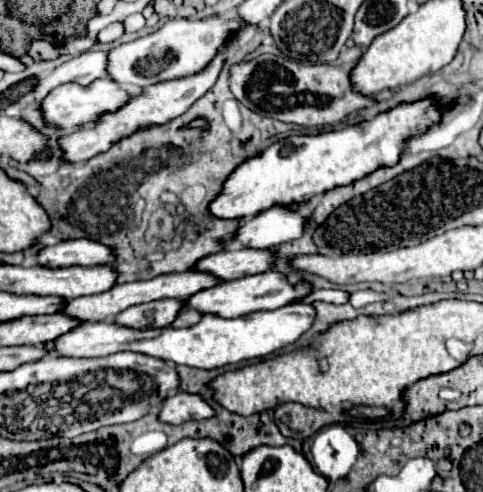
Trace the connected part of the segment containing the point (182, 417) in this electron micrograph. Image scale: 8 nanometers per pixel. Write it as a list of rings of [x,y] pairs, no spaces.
[[[177,390],[177,392],[169,392],[157,418],[165,424],[177,426],[177,424],[183,424],[189,420],[211,418],[213,414],[215,412],[201,396],[193,396],[193,394],[185,394],[185,392]]]

